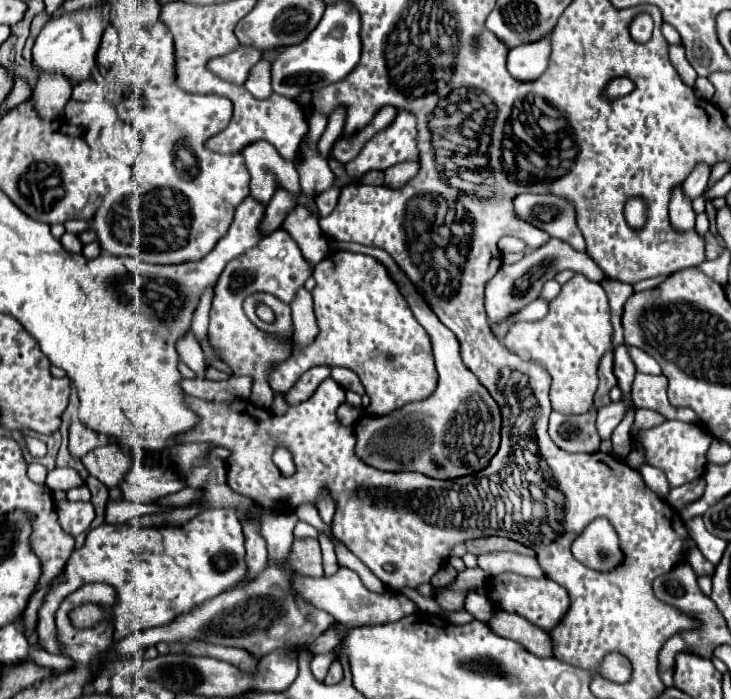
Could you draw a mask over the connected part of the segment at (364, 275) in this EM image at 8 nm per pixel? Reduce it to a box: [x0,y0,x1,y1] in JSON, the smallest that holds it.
[267,250,437,416]

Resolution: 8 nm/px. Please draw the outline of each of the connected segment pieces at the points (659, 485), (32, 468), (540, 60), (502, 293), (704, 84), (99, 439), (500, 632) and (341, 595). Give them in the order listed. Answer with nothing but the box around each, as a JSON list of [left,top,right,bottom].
[[639,464,670,498],[29,464,47,484],[507,36,551,82],[485,238,605,324],[694,77,715,101],[69,422,109,458],[489,610,551,658],[295,568,418,624]]

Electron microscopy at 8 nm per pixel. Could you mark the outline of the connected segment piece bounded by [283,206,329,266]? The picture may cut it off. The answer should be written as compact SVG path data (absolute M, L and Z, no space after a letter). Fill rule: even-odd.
M303 206L293 208L283 220L283 228L299 244L301 252L307 254L307 260L311 260L311 266L319 264L329 254L327 238L323 236L317 218L307 208Z

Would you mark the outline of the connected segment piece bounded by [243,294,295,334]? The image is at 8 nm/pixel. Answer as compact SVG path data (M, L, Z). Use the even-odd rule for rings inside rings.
M253 294L253 296L249 296L245 300L243 306L245 306L245 314L249 316L249 320L253 320L253 324L257 324L263 332L267 332L267 334L293 334L295 332L293 330L293 320L289 304L283 304L275 296L271 296L271 294ZM259 304L265 304L265 306L269 306L273 310L273 314L275 314L275 322L273 324L265 324L263 320L257 318L255 308Z

